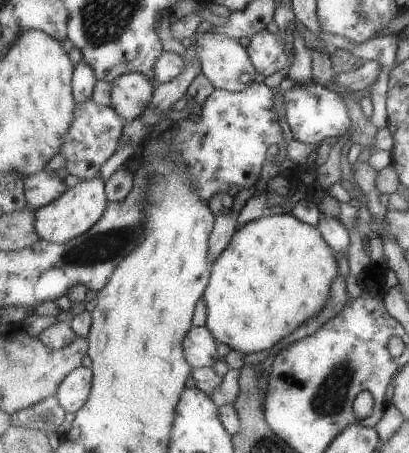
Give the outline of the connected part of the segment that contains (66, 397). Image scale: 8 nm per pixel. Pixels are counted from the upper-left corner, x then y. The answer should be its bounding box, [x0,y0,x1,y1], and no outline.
[57,366,94,414]

